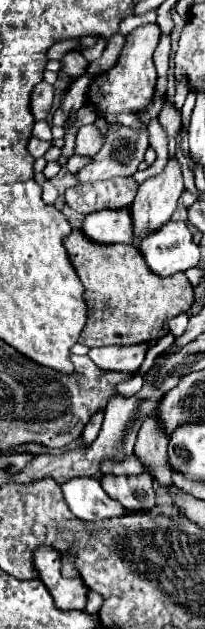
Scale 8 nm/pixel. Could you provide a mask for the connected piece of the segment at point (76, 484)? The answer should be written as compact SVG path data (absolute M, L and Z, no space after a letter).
M93 477L79 479L79 481L67 481L61 485L61 489L63 489L65 501L71 507L71 511L83 521L101 521L101 519L119 517L125 513L137 513L137 511L125 509L123 505L107 497L99 481Z

